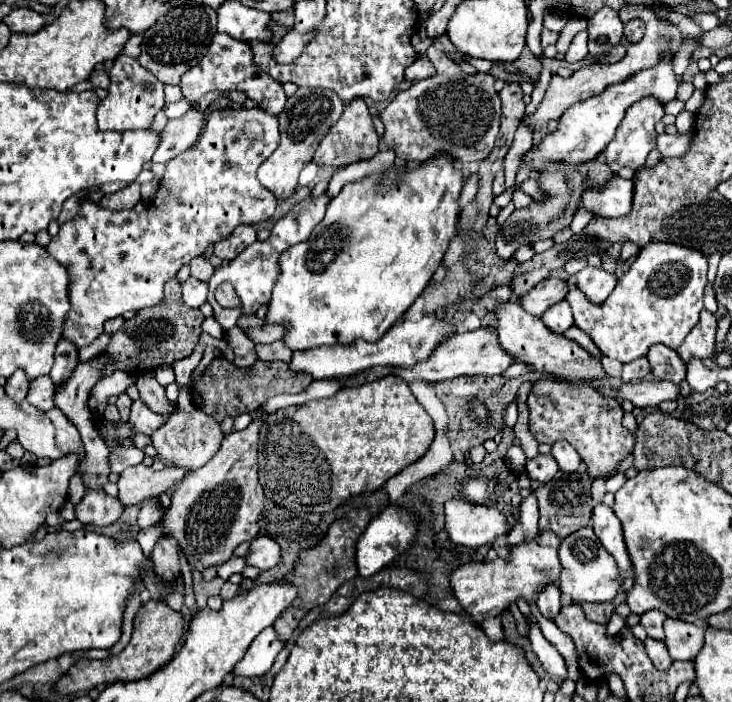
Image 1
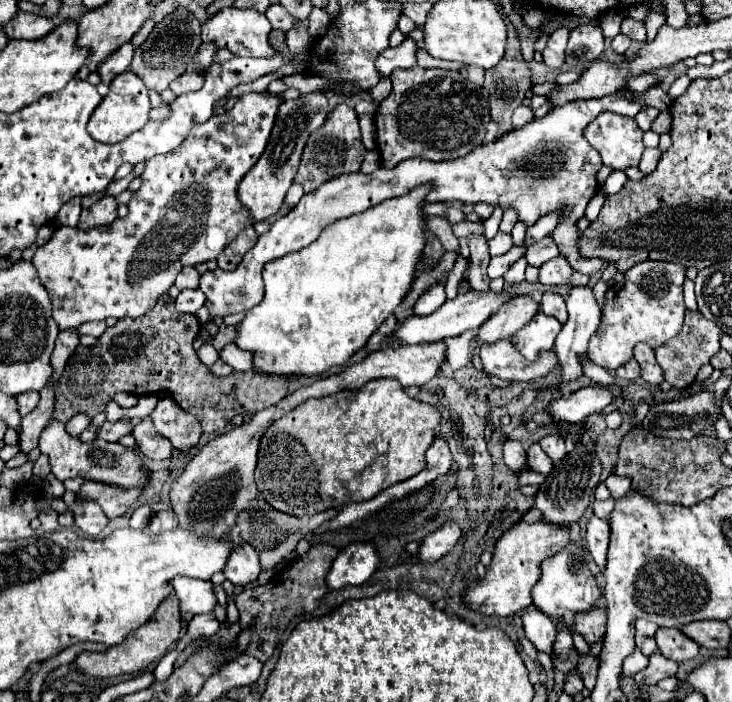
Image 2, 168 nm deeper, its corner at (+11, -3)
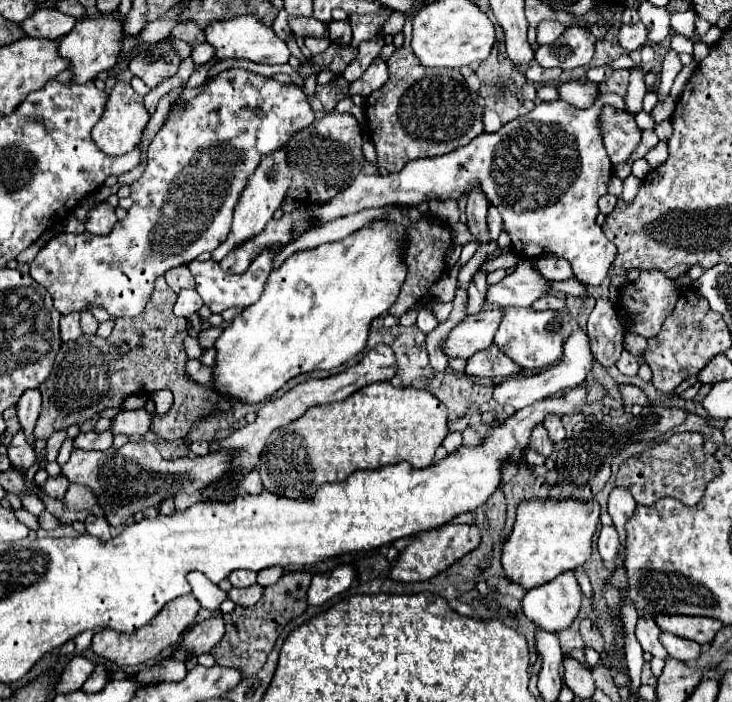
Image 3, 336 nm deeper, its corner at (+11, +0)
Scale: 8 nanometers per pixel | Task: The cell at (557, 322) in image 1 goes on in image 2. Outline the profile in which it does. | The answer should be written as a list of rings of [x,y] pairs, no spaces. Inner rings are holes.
[[[537,312],[529,324],[525,324],[515,336],[511,336],[511,342],[527,360],[537,360],[539,352],[553,348],[561,328],[563,324],[559,320]]]

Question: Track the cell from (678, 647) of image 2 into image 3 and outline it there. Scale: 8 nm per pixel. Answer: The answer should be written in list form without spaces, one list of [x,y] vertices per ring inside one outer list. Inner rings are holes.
[[[661,633],[659,639],[661,639],[661,645],[667,649],[667,653],[679,661],[691,661],[701,655],[701,645],[689,639],[681,639],[673,633]]]

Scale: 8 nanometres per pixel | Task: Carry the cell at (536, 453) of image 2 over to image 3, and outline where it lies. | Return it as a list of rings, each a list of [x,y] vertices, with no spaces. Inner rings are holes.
[[[539,425],[537,429],[533,429],[529,447],[531,447],[533,451],[541,453],[543,457],[551,457],[551,453],[553,453],[553,443],[549,441],[549,435],[545,433],[545,427],[543,427],[543,425]]]

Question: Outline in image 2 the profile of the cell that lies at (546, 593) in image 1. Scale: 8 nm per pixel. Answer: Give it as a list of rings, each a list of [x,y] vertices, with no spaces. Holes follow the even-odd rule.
[[[533,608],[533,612],[523,616],[523,630],[525,630],[525,636],[531,640],[531,644],[537,650],[553,656],[553,642],[555,642],[557,628],[549,616]]]

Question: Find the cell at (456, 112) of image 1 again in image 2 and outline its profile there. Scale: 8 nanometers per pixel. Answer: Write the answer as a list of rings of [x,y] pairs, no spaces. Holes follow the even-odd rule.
[[[395,68],[391,78],[393,90],[379,104],[375,118],[375,136],[383,168],[393,168],[415,156],[435,162],[451,160],[483,144],[489,124],[489,102],[457,70]]]

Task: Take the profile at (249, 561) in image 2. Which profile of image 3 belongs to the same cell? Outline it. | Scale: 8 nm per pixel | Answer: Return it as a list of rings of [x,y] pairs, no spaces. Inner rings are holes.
[[[237,569],[229,575],[229,581],[233,587],[249,587],[255,583],[255,579],[257,579],[257,573],[245,571],[245,569]]]

